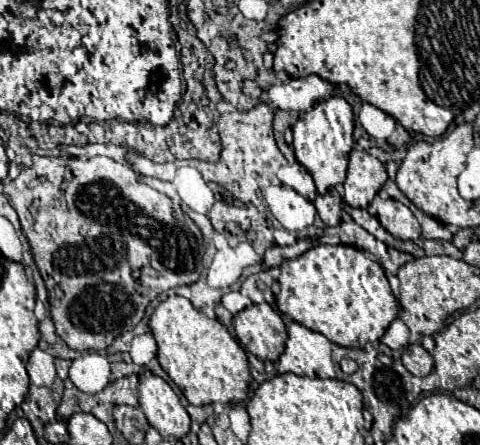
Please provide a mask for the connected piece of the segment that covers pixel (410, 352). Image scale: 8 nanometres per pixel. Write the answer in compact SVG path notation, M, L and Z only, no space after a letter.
M410 344L402 350L402 364L414 374L414 376L428 376L430 370L434 368L432 356L420 346L420 344Z

